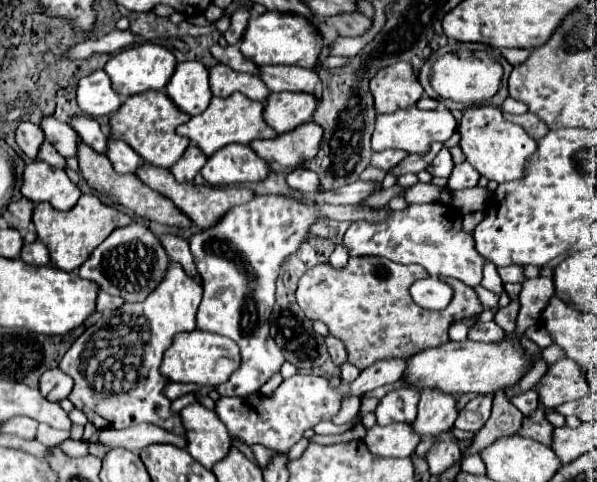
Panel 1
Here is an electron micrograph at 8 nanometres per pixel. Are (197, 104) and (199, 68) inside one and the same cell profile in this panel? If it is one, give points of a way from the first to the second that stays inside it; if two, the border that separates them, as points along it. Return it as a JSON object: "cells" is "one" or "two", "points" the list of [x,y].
{"cells":"one","points":[[200,87]]}

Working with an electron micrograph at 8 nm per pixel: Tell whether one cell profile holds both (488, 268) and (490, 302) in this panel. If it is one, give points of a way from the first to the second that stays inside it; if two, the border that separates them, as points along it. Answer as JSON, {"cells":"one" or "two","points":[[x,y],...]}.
{"cells":"two","points":[[481,284],[488,290],[491,290],[495,292],[497,295],[499,295]]}

